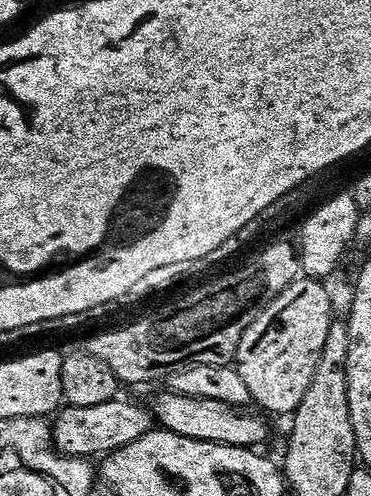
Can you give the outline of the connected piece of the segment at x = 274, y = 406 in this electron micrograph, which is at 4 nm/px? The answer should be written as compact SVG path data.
M298 278L248 327L244 339L240 339L236 368L255 406L258 404L270 413L293 415L304 395L308 395L328 331L336 320L334 305L323 285L315 278Z

